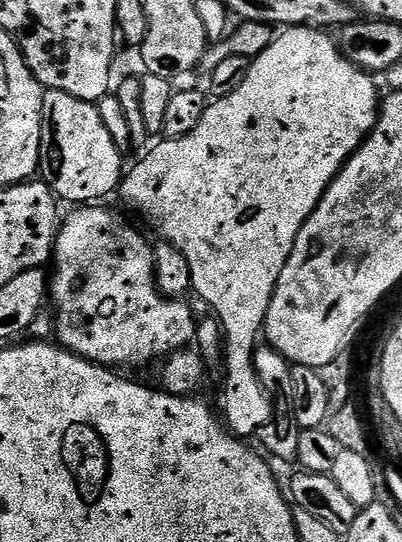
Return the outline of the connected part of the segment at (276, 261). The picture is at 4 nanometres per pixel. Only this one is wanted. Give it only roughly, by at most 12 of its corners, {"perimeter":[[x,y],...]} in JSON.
{"perimeter":[[282,28],[119,194],[225,336],[225,428],[303,223],[377,122],[328,32]]}

